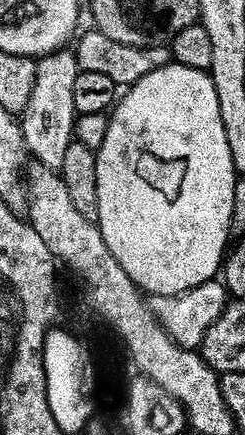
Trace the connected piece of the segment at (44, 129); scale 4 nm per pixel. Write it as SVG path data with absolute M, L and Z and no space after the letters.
M69 48L56 50L36 61L36 78L27 106L19 116L26 151L45 167L60 171L67 146L74 139L77 117L72 99L75 78L80 73L76 53Z

